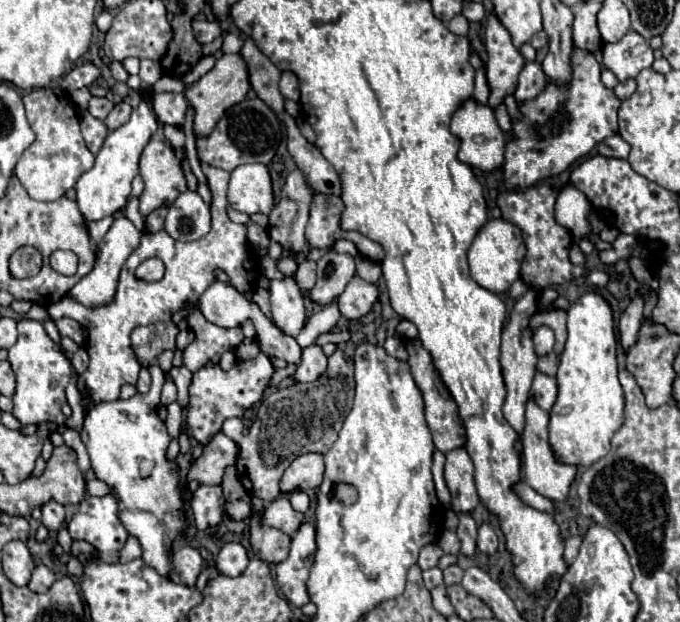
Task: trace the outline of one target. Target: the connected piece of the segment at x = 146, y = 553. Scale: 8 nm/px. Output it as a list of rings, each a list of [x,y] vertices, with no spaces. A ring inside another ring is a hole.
[[[152,365],[150,375],[152,387],[148,393],[136,393],[128,401],[118,399],[90,407],[80,435],[96,477],[112,487],[110,493],[118,501],[118,517],[122,525],[126,527],[128,535],[140,541],[142,559],[156,573],[170,579],[172,541],[186,529],[186,501],[178,463],[166,457],[170,435],[166,425],[156,415],[164,385],[164,371]]]

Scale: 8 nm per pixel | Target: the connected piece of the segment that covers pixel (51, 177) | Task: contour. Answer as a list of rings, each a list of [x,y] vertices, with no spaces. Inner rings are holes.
[[[58,87],[32,89],[22,99],[26,105],[28,123],[36,133],[36,141],[24,151],[24,155],[16,163],[14,173],[32,199],[56,201],[64,197],[64,193],[76,185],[78,177],[94,165],[94,155],[84,145],[76,109],[72,107],[68,95],[62,89]]]

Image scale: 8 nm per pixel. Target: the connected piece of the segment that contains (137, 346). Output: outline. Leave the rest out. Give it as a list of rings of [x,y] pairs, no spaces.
[[[174,321],[136,327],[132,331],[132,349],[144,367],[148,367],[162,351],[170,349],[174,351],[174,365],[180,367],[182,351],[176,347],[176,335],[178,335],[178,327]]]

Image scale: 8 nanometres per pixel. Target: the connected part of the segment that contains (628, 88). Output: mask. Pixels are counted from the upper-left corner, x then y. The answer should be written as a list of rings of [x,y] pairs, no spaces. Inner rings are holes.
[[[634,79],[620,81],[620,83],[616,85],[616,89],[614,89],[614,93],[616,93],[618,99],[628,99],[634,91],[636,91],[636,81],[634,81]]]

